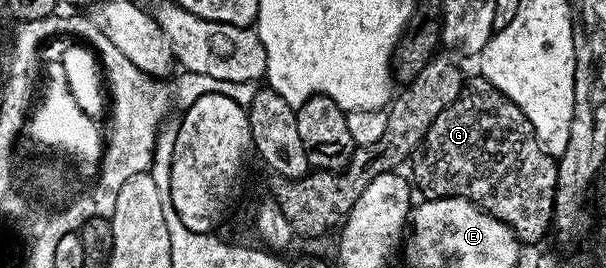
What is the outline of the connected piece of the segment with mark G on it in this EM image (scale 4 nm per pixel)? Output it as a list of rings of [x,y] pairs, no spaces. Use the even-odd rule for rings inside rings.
[[[477,74],[475,78],[469,77],[462,83],[459,98],[455,98],[455,102],[451,102],[451,106],[447,106],[447,110],[443,110],[443,114],[439,114],[439,118],[435,118],[435,122],[431,122],[431,130],[427,130],[427,134],[419,142],[419,146],[414,150],[411,157],[411,165],[413,164],[412,183],[422,193],[425,198],[443,198],[444,196],[462,196],[465,200],[470,200],[472,204],[478,204],[483,211],[491,214],[495,218],[499,218],[499,222],[506,224],[510,230],[515,233],[517,239],[522,245],[529,246],[536,240],[541,240],[545,236],[545,231],[550,231],[553,223],[553,199],[555,198],[555,190],[557,189],[557,178],[561,175],[561,163],[563,162],[564,152],[567,146],[559,146],[553,148],[550,144],[544,144],[541,140],[541,131],[533,124],[532,118],[527,118],[526,107],[524,102],[501,85],[492,85],[487,82],[484,76]]]

